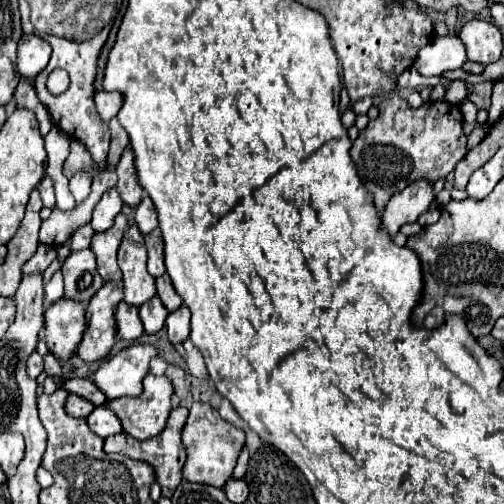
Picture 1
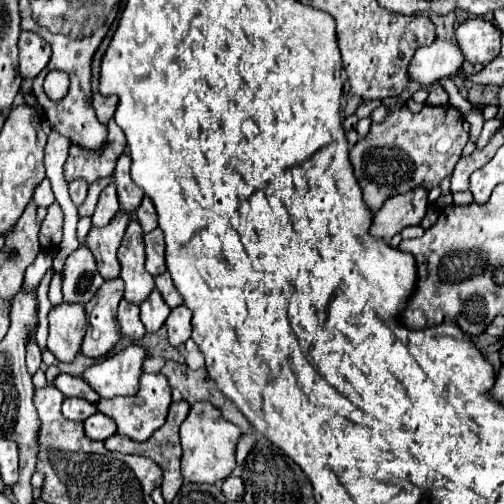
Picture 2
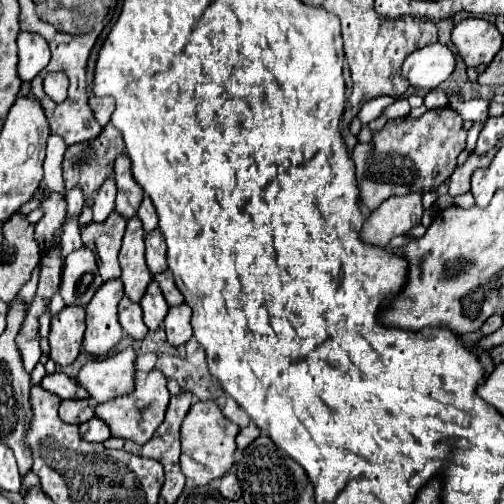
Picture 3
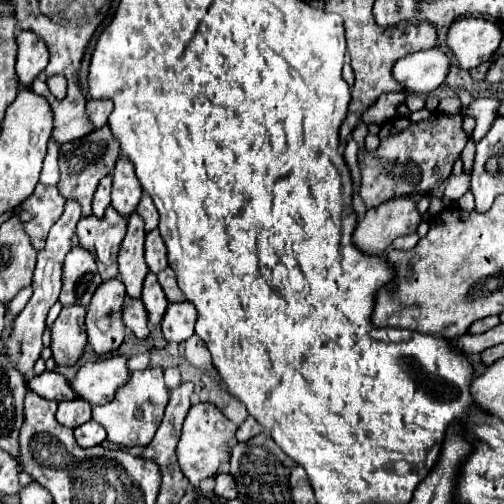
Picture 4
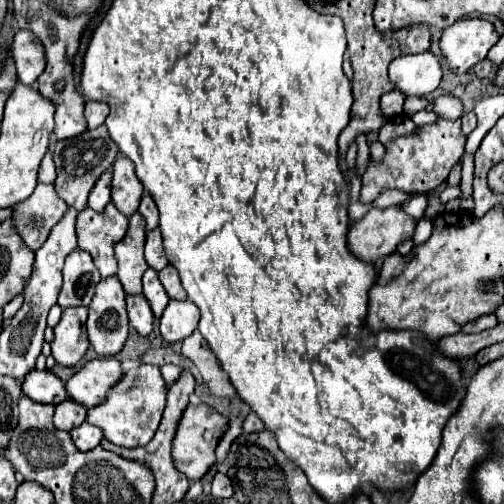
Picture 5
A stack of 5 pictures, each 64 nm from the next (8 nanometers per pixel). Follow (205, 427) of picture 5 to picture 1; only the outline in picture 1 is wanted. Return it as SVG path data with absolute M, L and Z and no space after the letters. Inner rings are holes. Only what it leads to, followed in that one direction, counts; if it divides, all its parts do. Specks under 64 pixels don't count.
M194 402L190 416L188 416L188 422L182 430L182 442L188 452L188 458L184 464L184 478L188 482L212 484L212 486L222 488L228 482L228 478L232 476L236 460L246 444L246 436L234 424L222 420L220 414L210 404Z

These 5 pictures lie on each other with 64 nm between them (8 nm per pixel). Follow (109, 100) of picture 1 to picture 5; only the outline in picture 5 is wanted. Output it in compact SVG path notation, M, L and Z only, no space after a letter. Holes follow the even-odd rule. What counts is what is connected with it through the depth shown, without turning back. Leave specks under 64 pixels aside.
M88 100L88 102L86 102L86 120L88 120L88 128L94 130L94 128L98 128L100 124L104 124L108 112L110 112L110 108L108 108L106 102Z

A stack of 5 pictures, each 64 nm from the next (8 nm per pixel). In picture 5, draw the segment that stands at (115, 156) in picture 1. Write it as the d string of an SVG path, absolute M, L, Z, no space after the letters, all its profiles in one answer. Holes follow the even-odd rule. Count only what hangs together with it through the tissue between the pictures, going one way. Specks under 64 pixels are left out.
M100 126L96 130L86 130L84 134L68 140L60 140L54 148L54 162L58 178L54 182L56 192L62 200L66 200L68 206L74 206L78 212L82 212L88 206L88 194L94 188L96 180L112 168L114 160L118 156L116 142L108 136L106 126Z

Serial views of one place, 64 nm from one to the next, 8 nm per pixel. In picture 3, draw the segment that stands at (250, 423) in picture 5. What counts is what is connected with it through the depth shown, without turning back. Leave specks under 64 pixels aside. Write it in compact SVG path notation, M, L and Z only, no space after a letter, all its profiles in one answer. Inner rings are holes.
M250 424L250 426L242 428L240 434L238 434L238 438L236 438L236 442L238 442L238 452L244 452L246 446L248 446L252 440L256 440L258 436L260 436L260 428L258 428L256 424Z

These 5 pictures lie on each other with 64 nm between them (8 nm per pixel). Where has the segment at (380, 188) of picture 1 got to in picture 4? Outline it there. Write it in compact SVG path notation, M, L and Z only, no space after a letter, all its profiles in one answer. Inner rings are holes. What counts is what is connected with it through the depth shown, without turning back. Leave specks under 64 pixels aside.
M434 112L432 118L412 122L398 134L380 140L376 152L358 150L360 164L360 196L368 208L378 206L394 196L422 194L438 188L452 174L452 166L462 154L468 134L462 130L462 116Z

